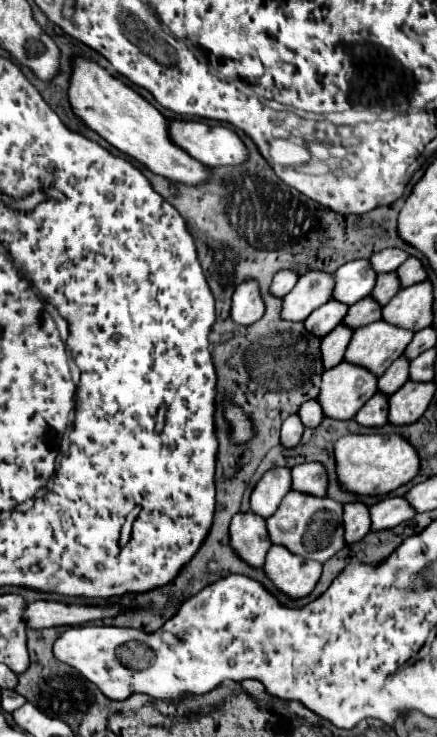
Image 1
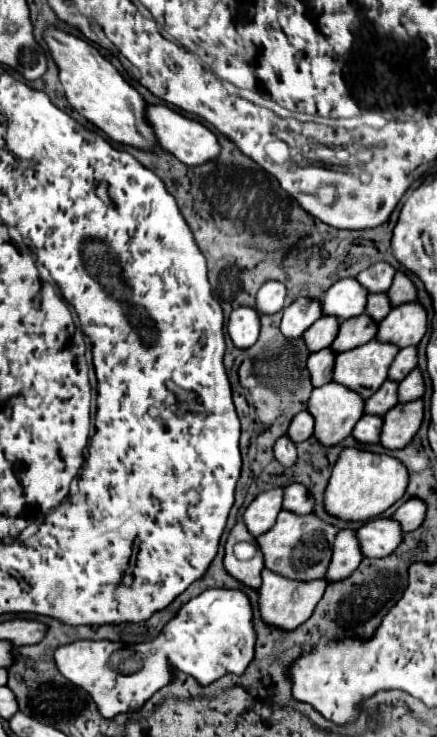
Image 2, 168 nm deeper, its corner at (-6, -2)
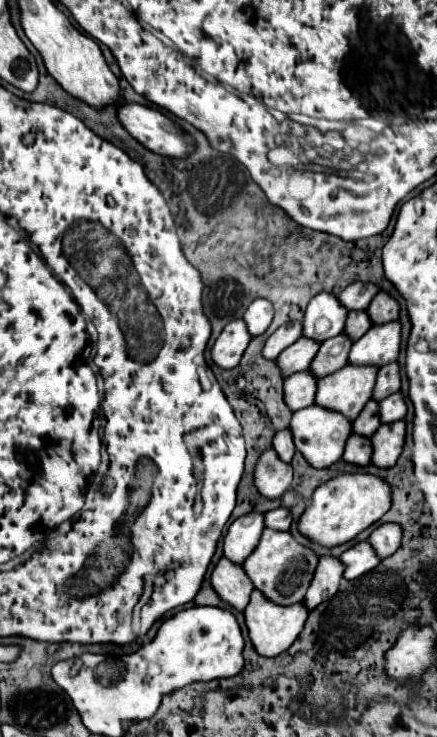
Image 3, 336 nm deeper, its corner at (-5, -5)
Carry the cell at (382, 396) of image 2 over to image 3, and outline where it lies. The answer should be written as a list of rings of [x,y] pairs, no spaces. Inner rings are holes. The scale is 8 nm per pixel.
[[[368,401],[366,407],[360,411],[360,415],[354,419],[352,423],[352,433],[354,435],[364,435],[364,437],[372,437],[372,433],[380,427],[380,419],[378,419],[378,403],[376,401]]]

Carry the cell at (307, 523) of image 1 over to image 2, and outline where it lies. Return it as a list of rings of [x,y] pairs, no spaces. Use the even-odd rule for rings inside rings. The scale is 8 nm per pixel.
[[[281,510],[277,522],[271,530],[257,538],[257,544],[265,556],[265,566],[277,574],[283,574],[293,580],[315,580],[325,578],[325,570],[329,568],[329,558],[333,556],[333,542],[339,528],[323,522],[319,516],[305,514],[289,514],[289,510]]]

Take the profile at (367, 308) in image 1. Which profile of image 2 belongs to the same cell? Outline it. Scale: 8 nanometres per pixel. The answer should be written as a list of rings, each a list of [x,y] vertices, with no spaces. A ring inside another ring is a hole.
[[[361,314],[361,318],[349,318],[349,322],[341,322],[339,334],[333,340],[331,348],[335,352],[345,352],[351,348],[357,348],[377,334],[377,322],[373,318],[367,318],[367,314]]]

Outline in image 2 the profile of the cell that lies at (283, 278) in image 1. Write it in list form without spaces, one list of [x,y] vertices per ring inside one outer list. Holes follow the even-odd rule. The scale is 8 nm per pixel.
[[[265,282],[261,290],[257,292],[257,312],[261,314],[275,314],[285,306],[285,284],[281,282]]]

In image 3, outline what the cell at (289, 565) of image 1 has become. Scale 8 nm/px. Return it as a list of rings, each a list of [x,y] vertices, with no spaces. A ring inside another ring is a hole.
[[[254,591],[250,595],[250,603],[244,609],[244,623],[248,627],[250,641],[256,649],[256,653],[266,657],[266,659],[272,659],[272,657],[284,653],[296,641],[296,637],[300,635],[300,631],[306,623],[306,617],[308,617],[308,611],[302,603],[296,603],[296,605],[290,605],[290,607],[280,607],[280,605],[274,605],[272,601],[268,601],[258,591]]]

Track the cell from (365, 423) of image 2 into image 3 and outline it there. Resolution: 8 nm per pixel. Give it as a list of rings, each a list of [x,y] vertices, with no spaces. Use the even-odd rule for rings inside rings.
[[[350,435],[342,459],[346,463],[358,465],[358,467],[366,467],[370,463],[370,455],[372,455],[370,439],[368,437],[360,437],[360,435]]]

